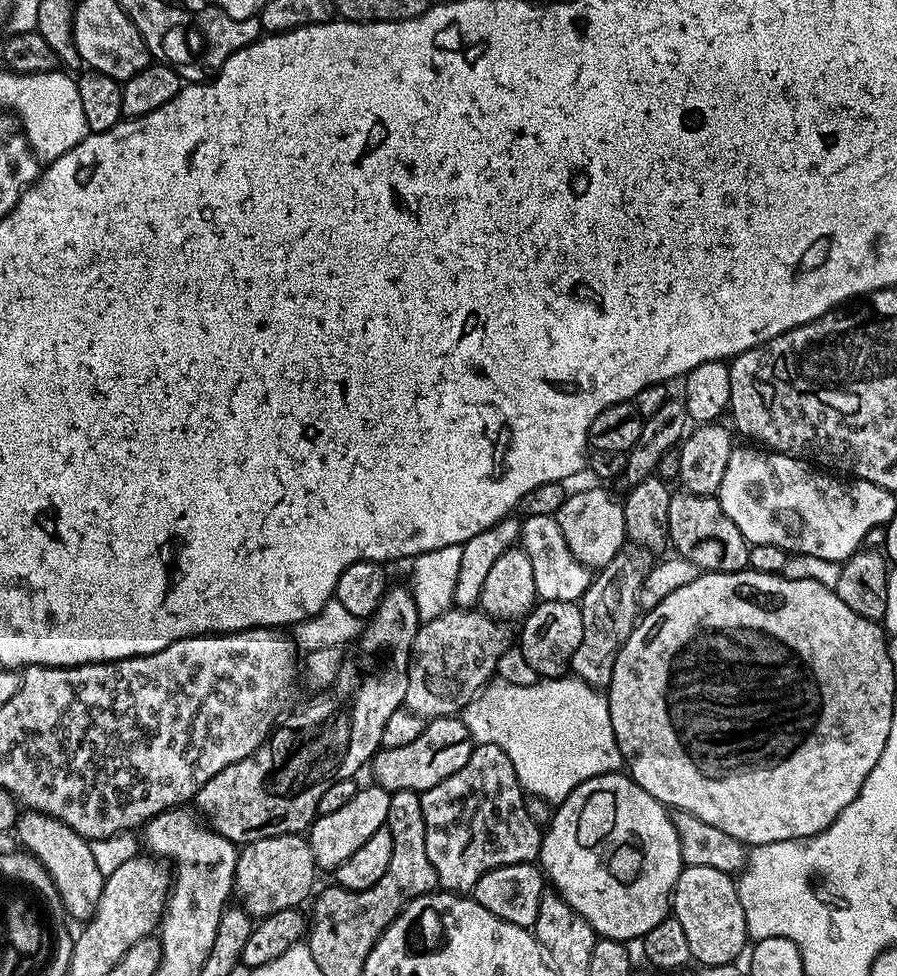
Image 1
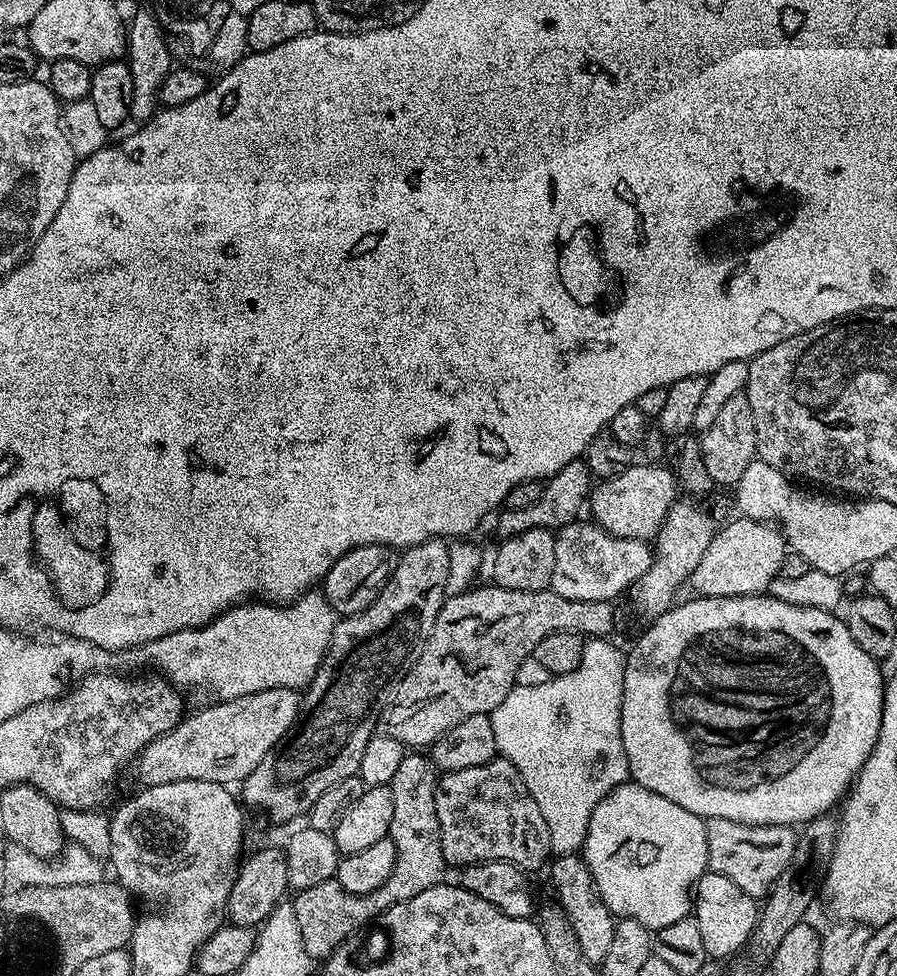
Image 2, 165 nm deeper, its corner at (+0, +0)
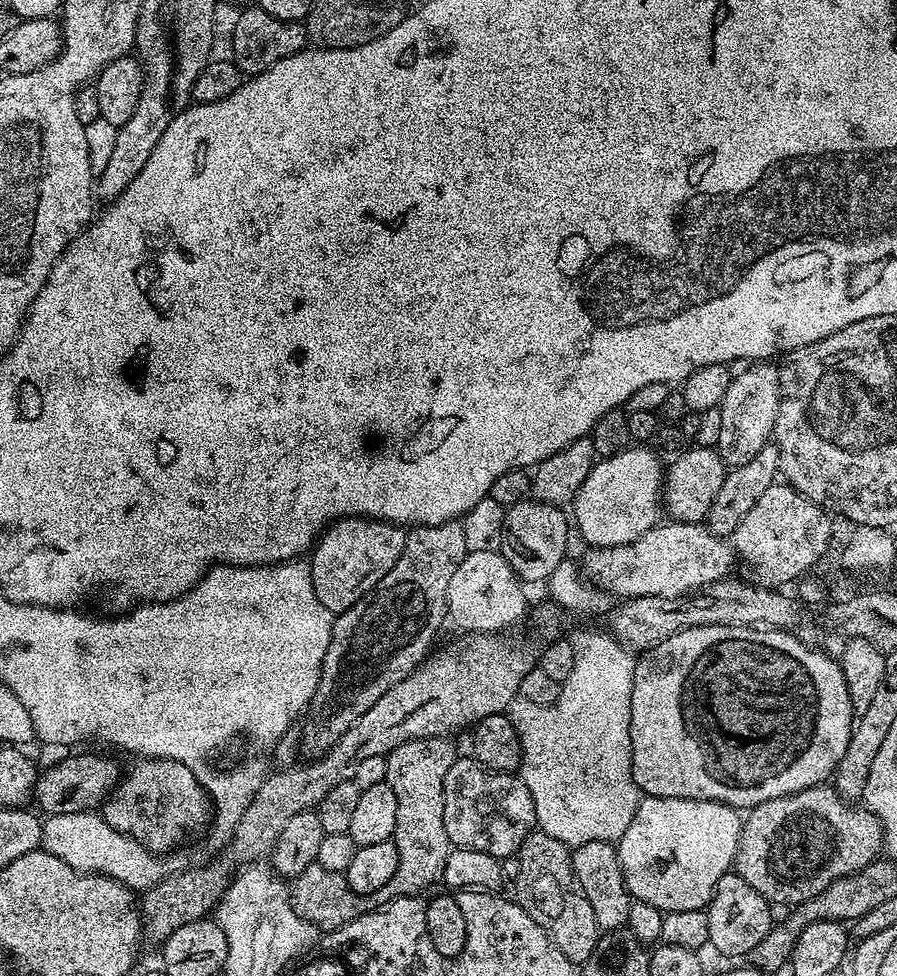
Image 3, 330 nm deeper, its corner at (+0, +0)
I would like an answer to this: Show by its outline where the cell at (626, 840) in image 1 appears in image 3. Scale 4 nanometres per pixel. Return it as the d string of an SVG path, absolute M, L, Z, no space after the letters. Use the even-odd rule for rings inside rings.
M644 796L636 807L634 818L630 818L630 826L626 826L626 834L622 834L616 844L618 862L622 866L629 896L654 906L662 913L707 909L718 878L722 878L735 865L741 823L742 816L737 809L717 800Z

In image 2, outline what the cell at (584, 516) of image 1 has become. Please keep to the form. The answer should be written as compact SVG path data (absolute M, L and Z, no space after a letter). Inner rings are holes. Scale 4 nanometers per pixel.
M634 462L622 470L622 474L599 481L590 492L591 519L611 536L651 541L656 531L663 526L670 506L678 499L676 473L671 467L664 467L663 463Z

